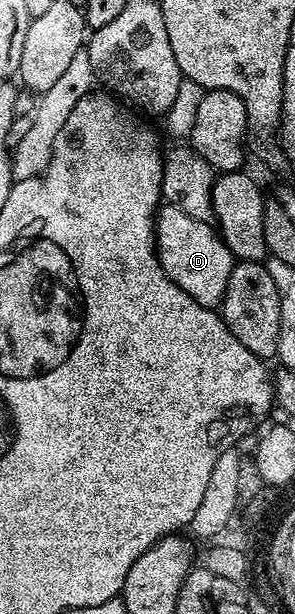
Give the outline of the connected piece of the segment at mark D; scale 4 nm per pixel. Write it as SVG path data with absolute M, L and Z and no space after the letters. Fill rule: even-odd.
M163 205L156 215L156 245L164 272L177 286L202 306L221 307L230 288L236 259L211 223L193 219L178 207Z

